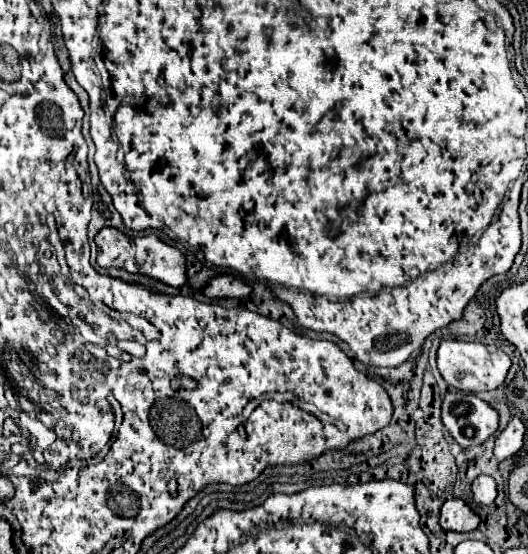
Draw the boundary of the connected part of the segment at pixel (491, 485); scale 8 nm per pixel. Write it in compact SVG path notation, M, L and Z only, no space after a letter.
M480 475L472 483L472 497L480 505L492 505L496 499L496 481L490 475Z

